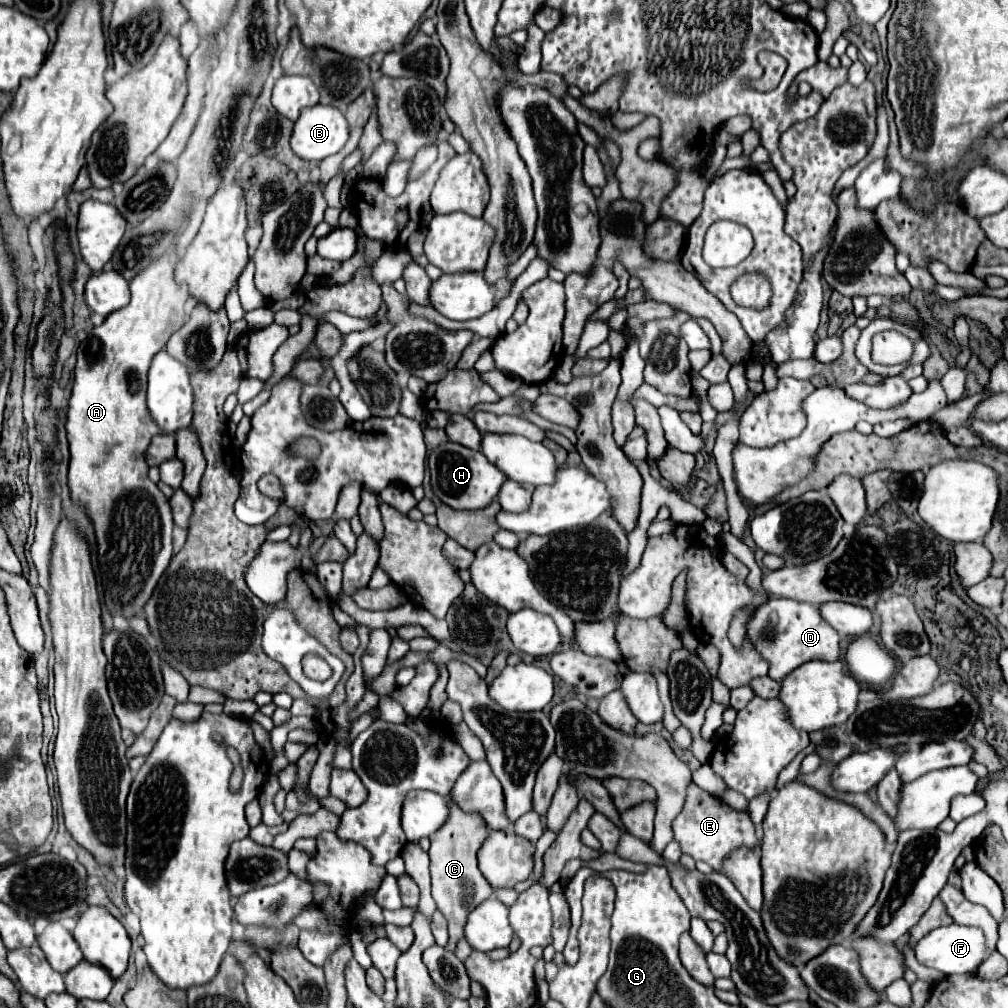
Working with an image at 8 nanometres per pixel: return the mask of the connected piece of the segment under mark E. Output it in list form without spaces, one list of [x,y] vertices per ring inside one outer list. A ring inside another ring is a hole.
[[[688,785],[688,795],[684,803],[684,811],[672,823],[674,839],[680,843],[684,855],[690,855],[694,861],[706,861],[718,873],[724,873],[724,861],[740,847],[756,849],[758,839],[754,833],[754,825],[748,813],[736,811],[722,803],[718,797],[706,793],[698,785]]]

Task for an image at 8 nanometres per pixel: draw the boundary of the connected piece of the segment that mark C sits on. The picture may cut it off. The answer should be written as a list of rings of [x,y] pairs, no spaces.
[[[456,803],[450,805],[450,819],[444,823],[444,827],[440,827],[440,831],[430,835],[432,845],[428,853],[430,853],[432,897],[436,901],[438,911],[448,921],[450,941],[446,949],[452,953],[456,951],[456,943],[464,939],[464,925],[472,909],[492,895],[492,887],[490,883],[486,883],[476,861],[476,853],[482,845],[482,839],[486,839],[486,825],[478,819],[478,815],[464,815],[464,811]]]

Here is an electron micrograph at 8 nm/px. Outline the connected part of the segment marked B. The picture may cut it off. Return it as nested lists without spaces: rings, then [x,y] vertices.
[[[314,105],[302,111],[292,133],[292,151],[306,161],[322,161],[338,153],[350,137],[344,113],[332,105]]]

